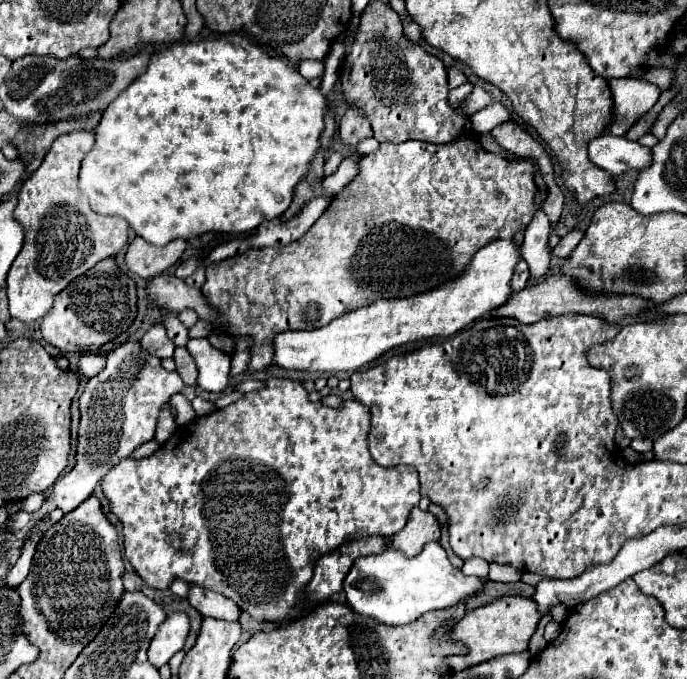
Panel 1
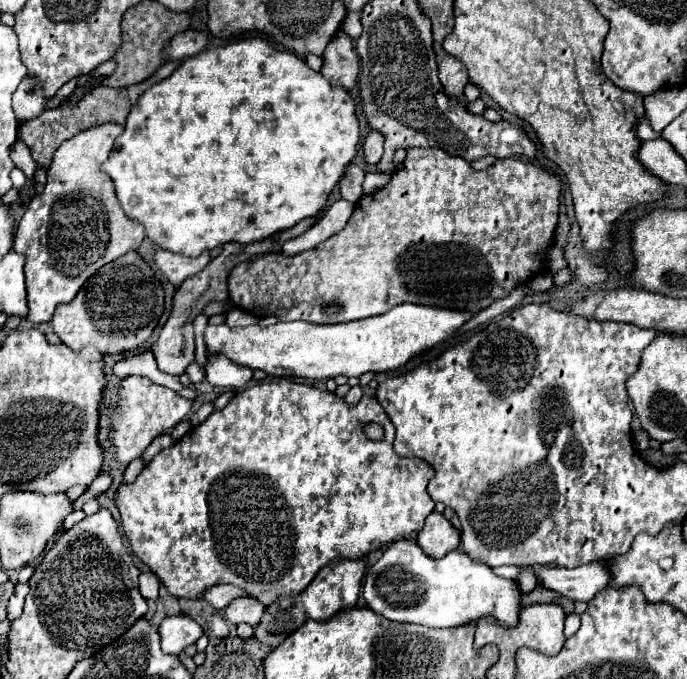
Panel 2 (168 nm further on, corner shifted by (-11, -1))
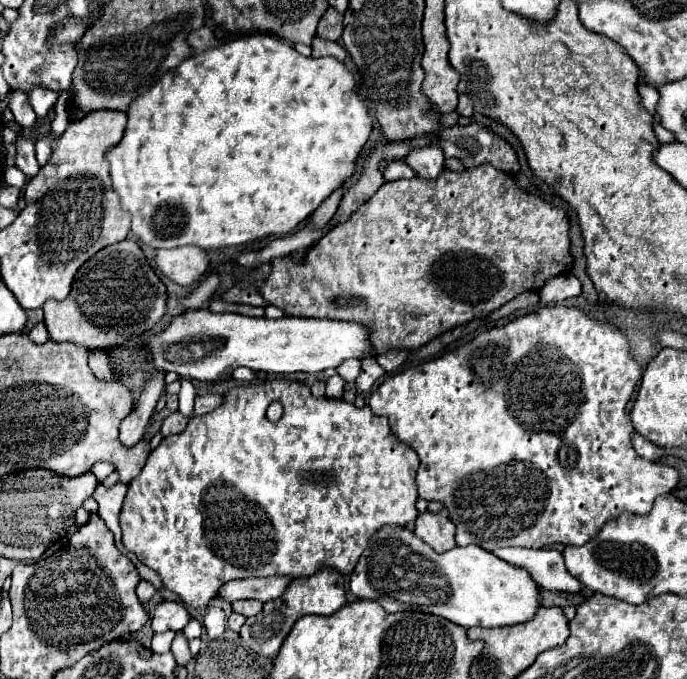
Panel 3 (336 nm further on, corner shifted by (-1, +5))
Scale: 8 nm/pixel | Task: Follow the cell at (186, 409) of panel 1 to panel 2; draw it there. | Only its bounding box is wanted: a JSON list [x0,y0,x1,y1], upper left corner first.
[113,350,183,390]

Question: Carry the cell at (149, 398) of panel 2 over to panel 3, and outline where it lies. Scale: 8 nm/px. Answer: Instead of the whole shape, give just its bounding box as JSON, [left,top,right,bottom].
[195,394,221,416]

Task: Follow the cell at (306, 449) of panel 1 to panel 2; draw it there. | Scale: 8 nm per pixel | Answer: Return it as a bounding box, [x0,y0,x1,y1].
[117,380,435,606]

